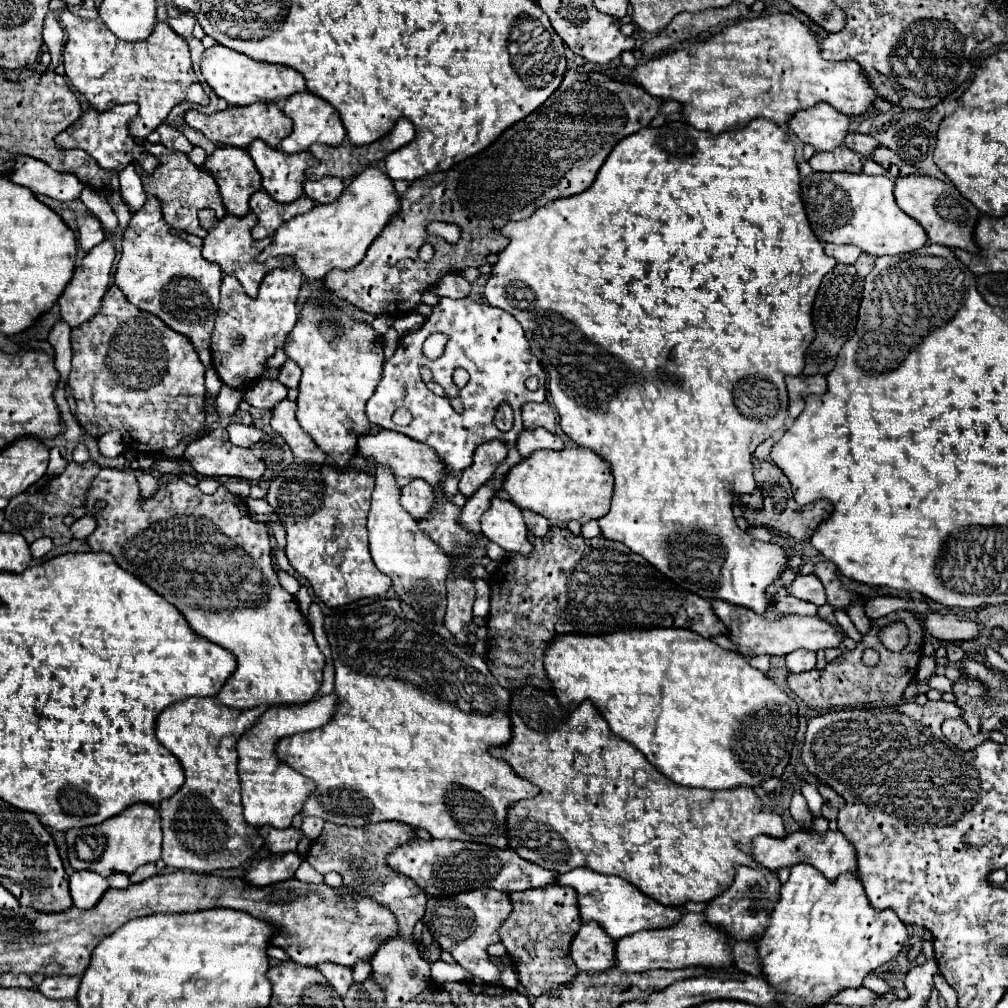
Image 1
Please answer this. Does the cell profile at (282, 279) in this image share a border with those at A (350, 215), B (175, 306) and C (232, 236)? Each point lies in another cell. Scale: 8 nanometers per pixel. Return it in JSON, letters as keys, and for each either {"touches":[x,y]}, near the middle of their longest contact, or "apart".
{"A":{"touches":[300,271]},"B":{"touches":[214,321]},"C":{"touches":[242,285]}}

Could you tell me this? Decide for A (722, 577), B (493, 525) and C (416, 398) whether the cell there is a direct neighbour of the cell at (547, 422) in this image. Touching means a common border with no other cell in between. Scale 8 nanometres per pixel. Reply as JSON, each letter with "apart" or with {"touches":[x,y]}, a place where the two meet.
{"A":{"touches":[554,409]},"B":"apart","C":{"touches":[523,404]}}

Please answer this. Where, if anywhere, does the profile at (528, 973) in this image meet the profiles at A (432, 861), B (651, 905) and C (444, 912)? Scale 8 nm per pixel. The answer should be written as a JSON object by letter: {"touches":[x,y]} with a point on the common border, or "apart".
{"A":{"touches":[531,888]},"B":{"touches":[576,897]},"C":{"touches":[505,919]}}

